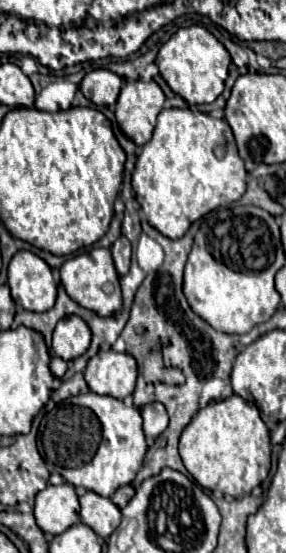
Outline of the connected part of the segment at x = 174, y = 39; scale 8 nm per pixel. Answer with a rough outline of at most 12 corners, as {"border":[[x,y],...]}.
{"border":[[205,27],[171,35],[155,63],[189,105],[223,93],[231,57]]}

